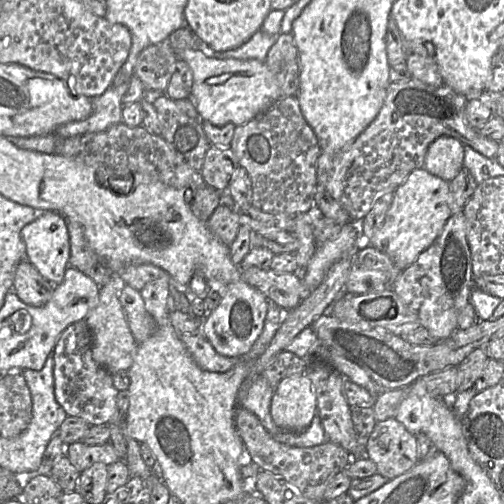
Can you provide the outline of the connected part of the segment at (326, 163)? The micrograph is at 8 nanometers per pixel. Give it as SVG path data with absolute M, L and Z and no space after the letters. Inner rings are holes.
M410 79L410 80L400 80L396 83L390 83L384 104L379 111L377 117L372 121L372 123L348 146L343 148L337 153L327 153L322 151L318 160L317 160L317 183L323 184L325 190L337 201L340 205L348 212L351 221L353 222L361 222L363 218L368 214L371 210L376 199L383 193L386 192L394 192L408 177L408 175L415 169L424 167L424 160L430 144L435 141L438 137L447 135L453 138L458 139L464 145L471 146L473 149L481 153L483 156L487 158L496 158L498 149L499 149L499 141L492 140L481 135L477 129L471 127L466 119L465 109L469 99L455 92L453 89L446 85L441 86L431 86L427 85L419 80Z

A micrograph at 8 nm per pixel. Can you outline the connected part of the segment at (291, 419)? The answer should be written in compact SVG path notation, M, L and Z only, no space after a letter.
M306 374L284 378L274 388L270 413L282 430L302 432L317 413L313 383Z

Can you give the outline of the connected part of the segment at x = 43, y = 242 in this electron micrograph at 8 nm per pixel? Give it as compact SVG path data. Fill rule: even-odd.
M54 211L40 212L34 221L23 227L21 237L26 247L26 260L54 285L62 283L70 258L69 231L64 217Z

